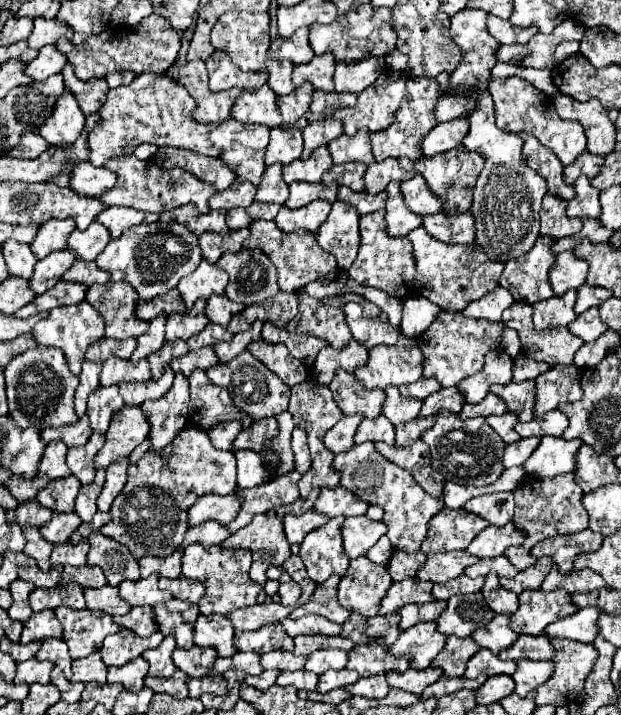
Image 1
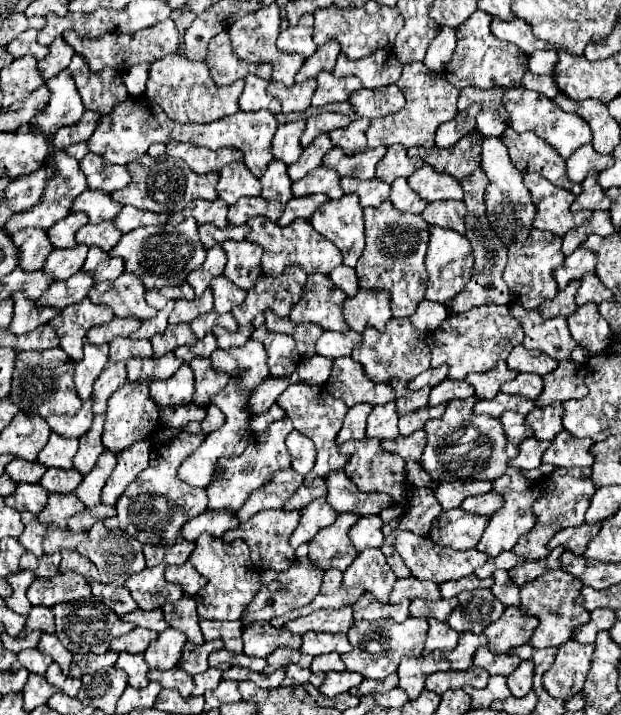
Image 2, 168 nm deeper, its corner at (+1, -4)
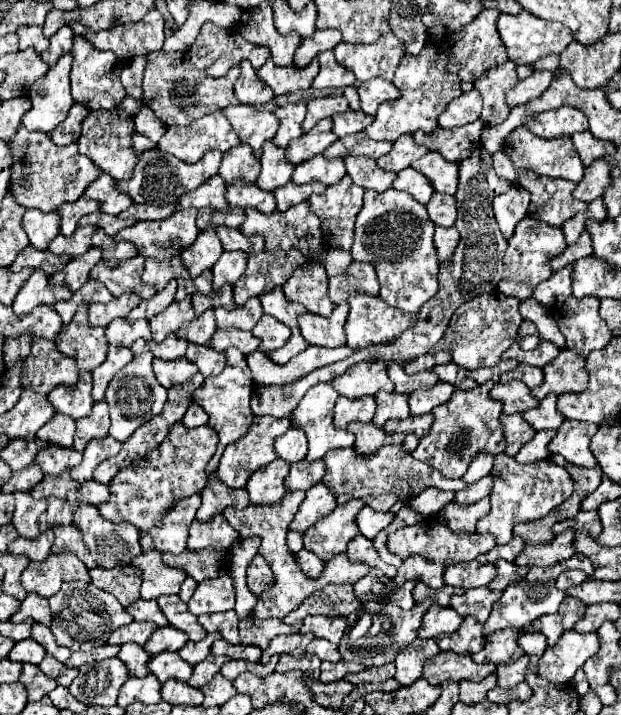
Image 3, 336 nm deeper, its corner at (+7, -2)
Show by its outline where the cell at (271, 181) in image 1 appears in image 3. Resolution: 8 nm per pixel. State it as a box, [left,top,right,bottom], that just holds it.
[256,142,294,192]

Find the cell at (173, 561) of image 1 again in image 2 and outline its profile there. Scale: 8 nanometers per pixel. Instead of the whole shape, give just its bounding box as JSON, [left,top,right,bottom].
[144,540,194,566]

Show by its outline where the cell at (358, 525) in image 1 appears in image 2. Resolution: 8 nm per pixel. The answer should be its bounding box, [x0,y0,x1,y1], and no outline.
[350,516,384,550]

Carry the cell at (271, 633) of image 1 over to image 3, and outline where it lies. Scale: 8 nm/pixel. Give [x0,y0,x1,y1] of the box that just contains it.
[240,616,302,650]

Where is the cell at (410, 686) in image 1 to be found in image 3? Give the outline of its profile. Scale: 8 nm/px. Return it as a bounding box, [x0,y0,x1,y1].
[396,638,440,686]

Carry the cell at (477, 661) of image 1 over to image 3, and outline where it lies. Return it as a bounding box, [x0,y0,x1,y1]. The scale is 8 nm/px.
[472,630,524,664]

